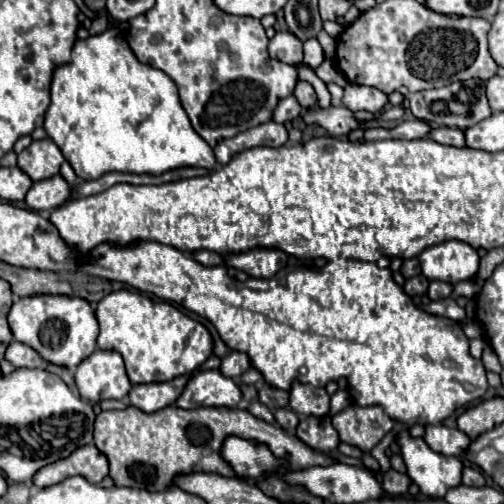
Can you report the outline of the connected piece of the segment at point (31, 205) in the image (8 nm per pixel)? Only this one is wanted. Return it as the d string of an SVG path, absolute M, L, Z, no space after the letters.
M57 174L47 180L33 182L25 196L25 204L33 212L43 212L43 210L53 210L59 204L63 204L71 194L69 184Z

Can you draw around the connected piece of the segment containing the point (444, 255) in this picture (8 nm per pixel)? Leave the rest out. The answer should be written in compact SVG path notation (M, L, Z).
M447 240L443 244L425 248L419 262L429 280L443 280L449 284L469 280L479 268L477 250L461 240Z

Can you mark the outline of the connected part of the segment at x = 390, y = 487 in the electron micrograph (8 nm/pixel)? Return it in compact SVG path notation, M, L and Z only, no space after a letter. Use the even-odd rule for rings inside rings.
M389 470L383 476L383 490L389 496L403 496L403 494L407 494L409 486L411 486L411 478L407 474L399 474L395 470Z

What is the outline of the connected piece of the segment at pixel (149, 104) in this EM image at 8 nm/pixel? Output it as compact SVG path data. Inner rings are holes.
M113 28L103 34L89 36L87 40L77 40L73 48L73 62L55 70L51 82L51 106L43 128L57 144L63 158L71 164L75 174L83 180L97 180L107 172L159 176L167 170L185 166L211 170L217 164L211 146L193 130L179 100L175 82L163 70L139 62L127 42Z

